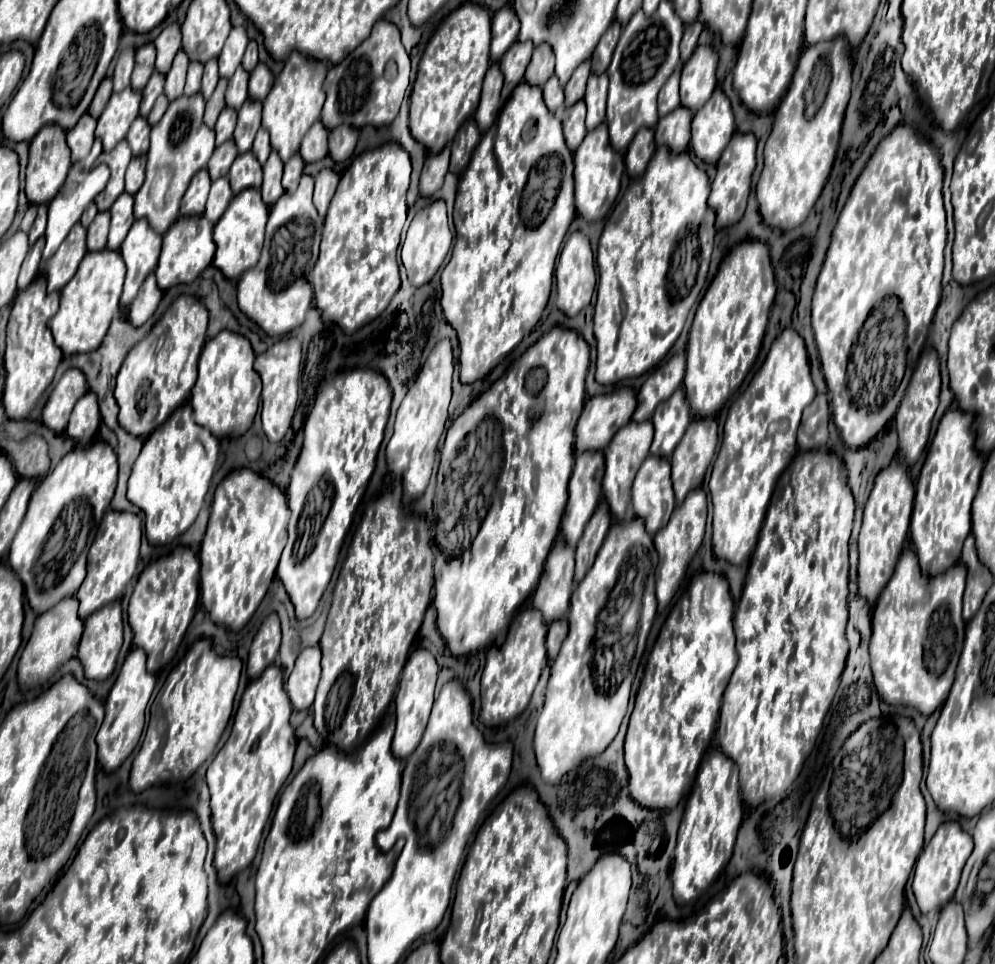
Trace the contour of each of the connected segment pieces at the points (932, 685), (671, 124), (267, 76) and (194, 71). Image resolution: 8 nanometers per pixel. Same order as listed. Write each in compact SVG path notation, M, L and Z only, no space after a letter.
M910 548L902 550L892 578L872 608L872 636L868 646L870 668L876 690L884 702L914 706L922 714L932 714L944 704L954 682L954 670L964 642L966 622L960 606L964 580L966 568L962 562L954 564L946 574L938 574L938 578L926 578L918 570L916 554Z
M678 106L674 114L666 114L666 118L658 120L656 144L668 146L672 152L684 152L690 142L690 120L694 114L686 110L686 106Z
M258 64L252 72L250 72L250 82L248 82L248 92L252 100L264 100L266 94L270 92L274 82L274 74L270 72L270 68L266 64Z
M190 62L188 76L186 76L186 86L184 86L186 96L192 96L192 94L200 92L200 78L202 78L202 64L200 62Z

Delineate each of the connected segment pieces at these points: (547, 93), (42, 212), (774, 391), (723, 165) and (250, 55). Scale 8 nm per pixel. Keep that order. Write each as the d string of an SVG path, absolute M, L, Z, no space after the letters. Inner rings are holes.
M552 76L550 82L546 82L542 92L544 92L544 102L546 102L550 112L556 112L556 110L560 110L564 106L564 90L562 90L556 76Z
M40 204L40 206L38 206L38 216L36 216L36 220L34 220L34 226L32 226L32 230L28 232L32 244L44 234L44 228L46 228L46 212L48 212L48 206L46 206L46 204Z
M786 328L772 342L764 364L754 374L746 392L730 406L722 446L708 484L714 504L714 554L730 564L742 564L752 556L774 484L796 454L796 428L802 410L814 400L814 396L816 388L810 378L804 340L796 330ZM778 420L788 420L786 432L776 432L772 428Z
M734 132L734 136L730 138L728 146L724 148L716 168L716 178L712 182L712 190L710 190L710 198L708 204L716 210L716 226L724 228L730 224L736 224L746 208L746 200L750 194L750 178L754 172L754 154L756 154L756 136L752 132L742 134L742 132Z
M250 40L248 42L248 48L246 48L246 54L242 58L242 66L244 66L244 70L250 72L256 64L258 64L258 48L256 48L256 42Z

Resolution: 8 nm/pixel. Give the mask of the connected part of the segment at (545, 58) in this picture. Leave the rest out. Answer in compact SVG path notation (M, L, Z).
M544 42L544 44L538 44L534 48L534 54L532 54L532 62L530 66L526 68L526 82L528 84L536 84L536 86L544 86L544 82L554 74L554 52L550 50L550 46Z

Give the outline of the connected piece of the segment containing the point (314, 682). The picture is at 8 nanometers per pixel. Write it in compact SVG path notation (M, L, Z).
M304 648L286 682L286 690L294 710L306 710L314 702L314 692L320 680L320 648Z

